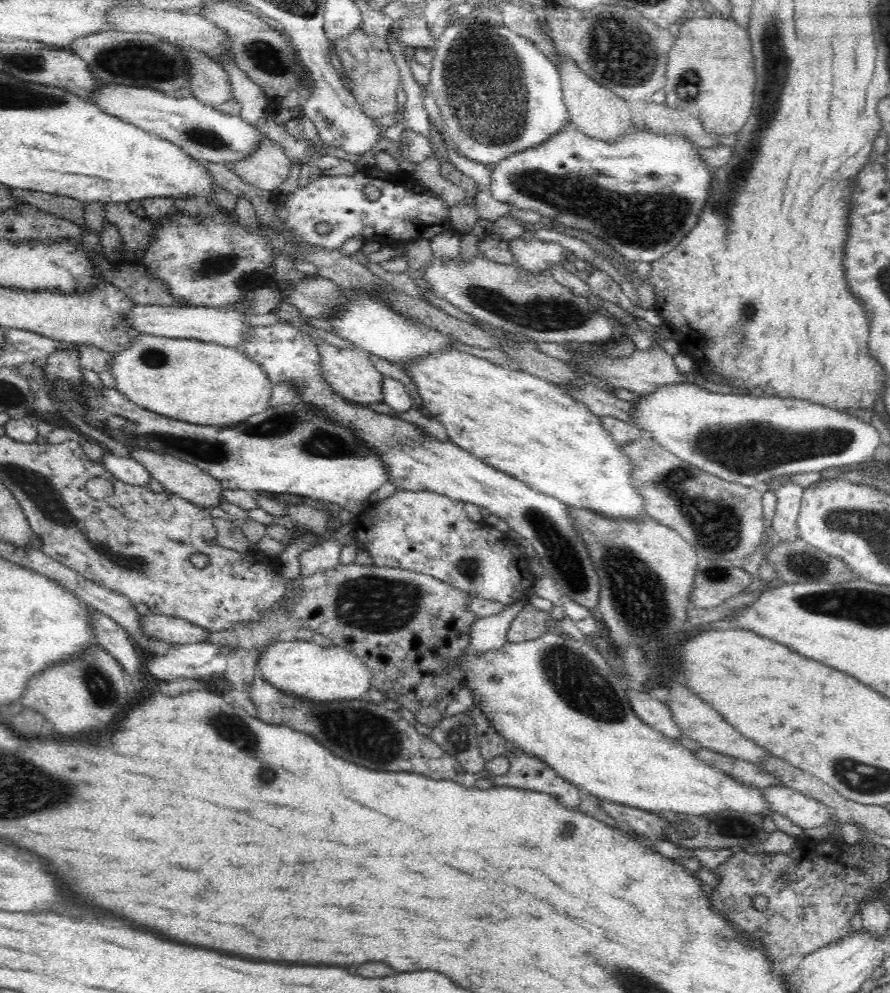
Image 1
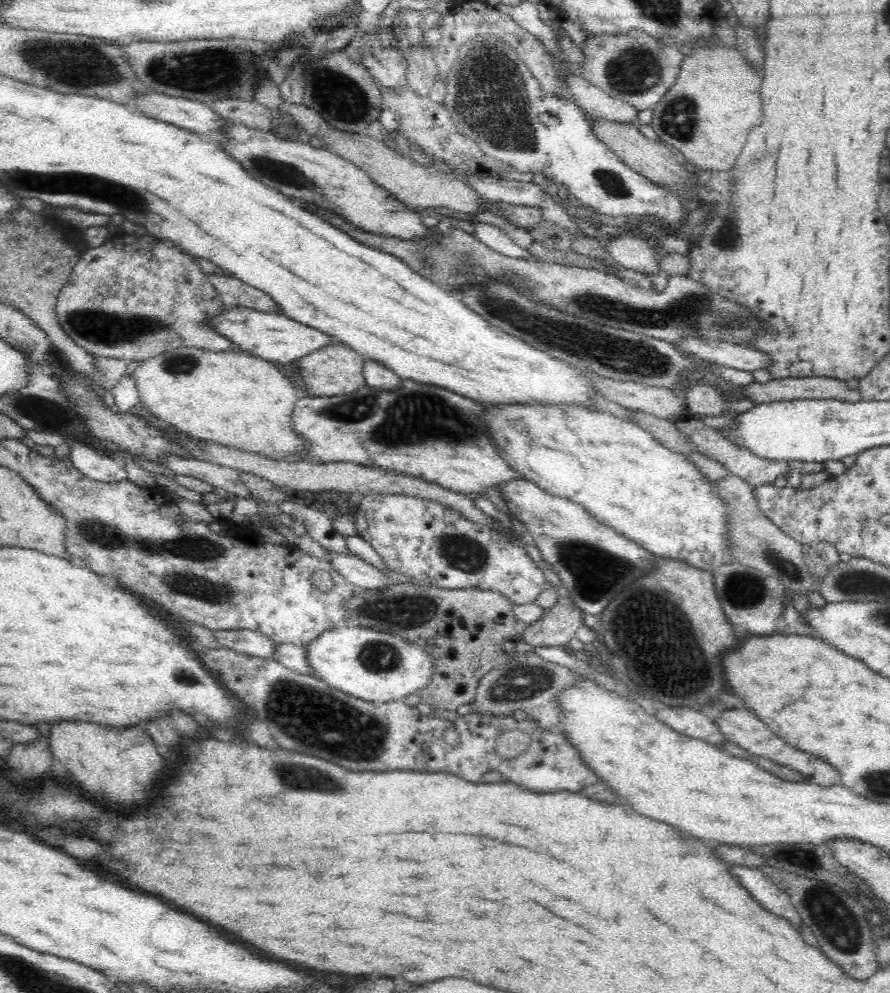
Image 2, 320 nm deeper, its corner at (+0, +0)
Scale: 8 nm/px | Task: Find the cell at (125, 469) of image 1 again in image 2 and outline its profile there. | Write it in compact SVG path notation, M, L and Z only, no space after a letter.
M83 443L71 445L68 457L69 462L91 480L99 482L128 480L125 467L117 460L95 451Z

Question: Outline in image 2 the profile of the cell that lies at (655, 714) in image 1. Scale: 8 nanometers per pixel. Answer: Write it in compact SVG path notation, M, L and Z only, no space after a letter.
M664 708L664 710L656 712L655 716L677 733L699 738L711 745L720 747L728 741L720 732L720 727L716 725L716 722L712 721L706 714L698 712L698 710L692 710L692 708Z

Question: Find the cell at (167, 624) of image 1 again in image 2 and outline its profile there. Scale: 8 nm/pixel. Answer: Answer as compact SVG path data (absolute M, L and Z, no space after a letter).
M216 630L218 647L258 658L274 659L276 643L255 630Z

